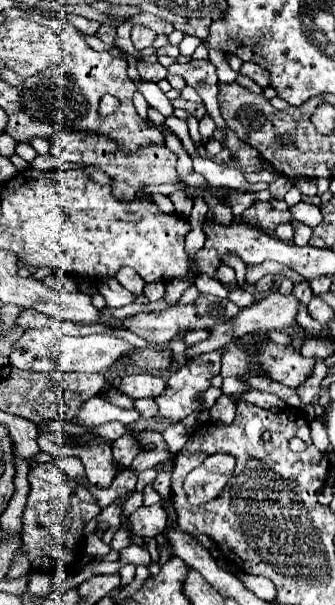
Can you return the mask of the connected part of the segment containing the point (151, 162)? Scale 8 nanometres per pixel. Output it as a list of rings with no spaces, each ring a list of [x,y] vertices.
[[[56,131],[50,137],[50,153],[62,161],[86,161],[108,173],[112,177],[112,193],[124,201],[134,199],[138,187],[142,185],[158,185],[158,183],[178,183],[176,177],[176,161],[178,155],[164,145],[148,145],[140,151],[124,151],[112,139],[100,133],[88,131]]]

